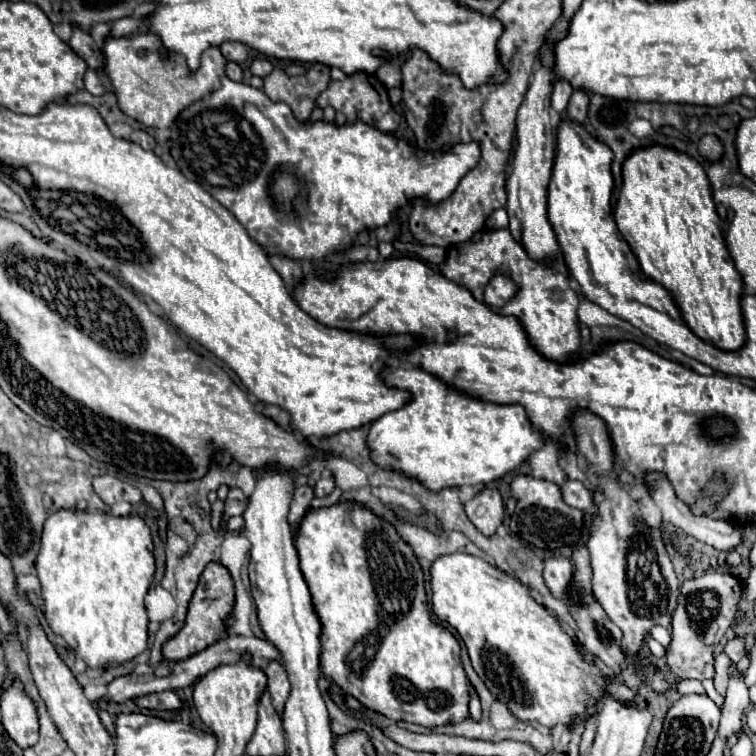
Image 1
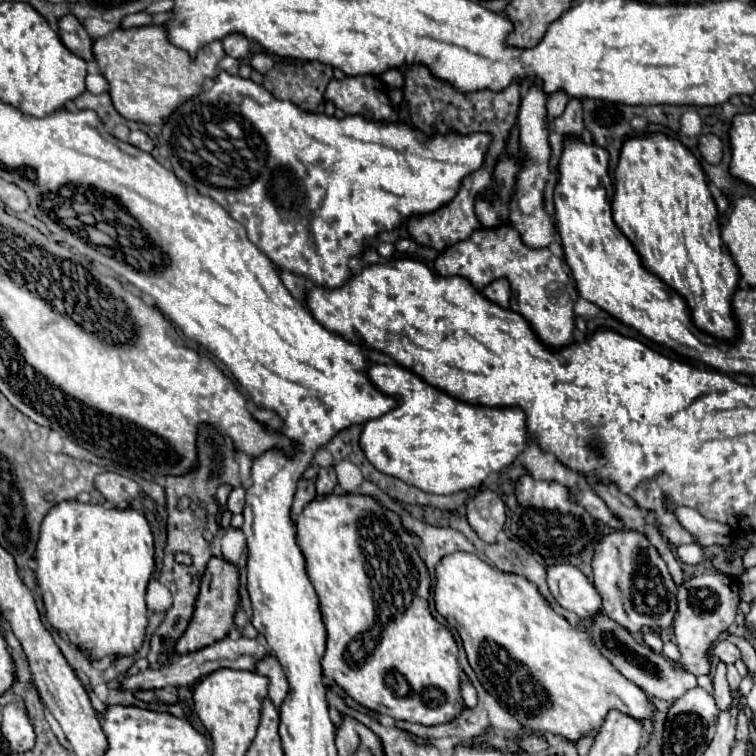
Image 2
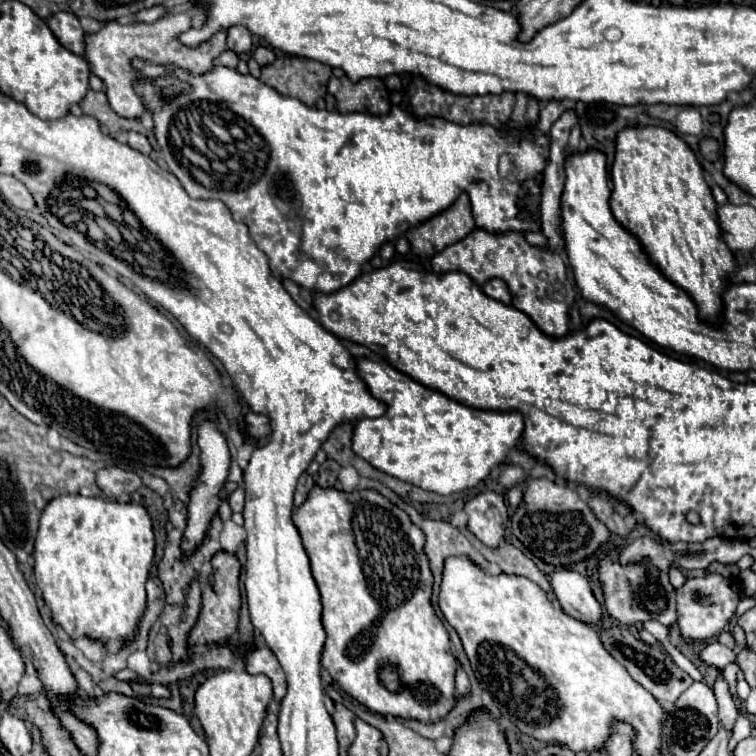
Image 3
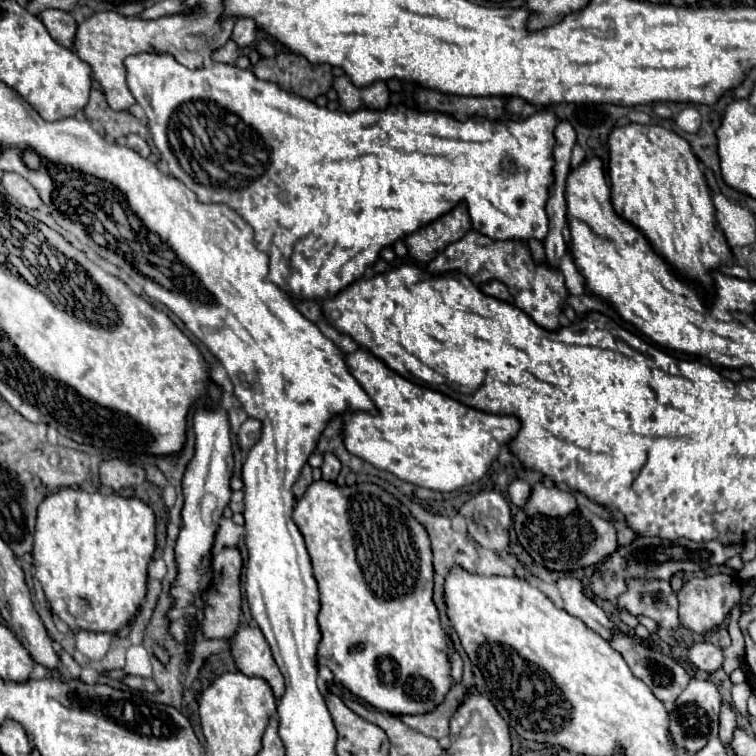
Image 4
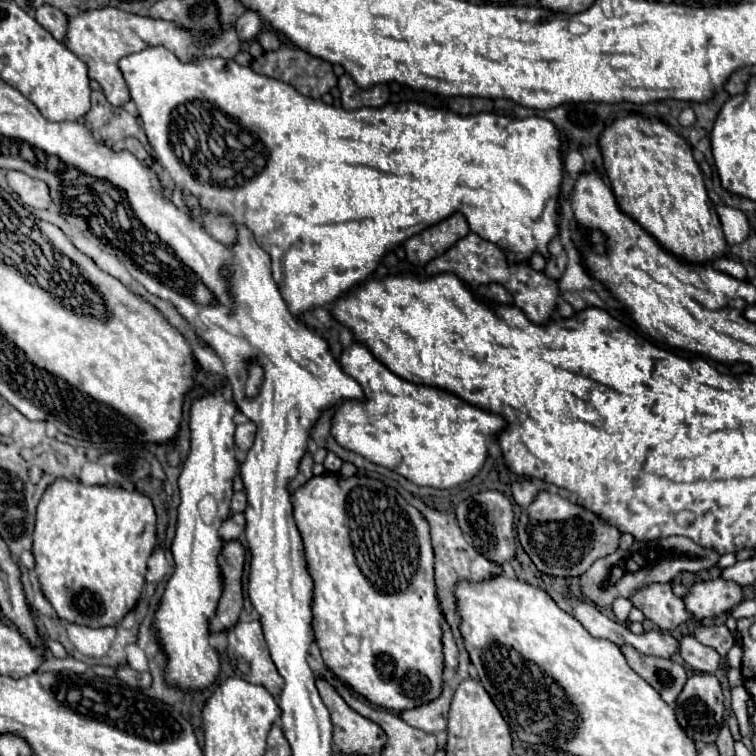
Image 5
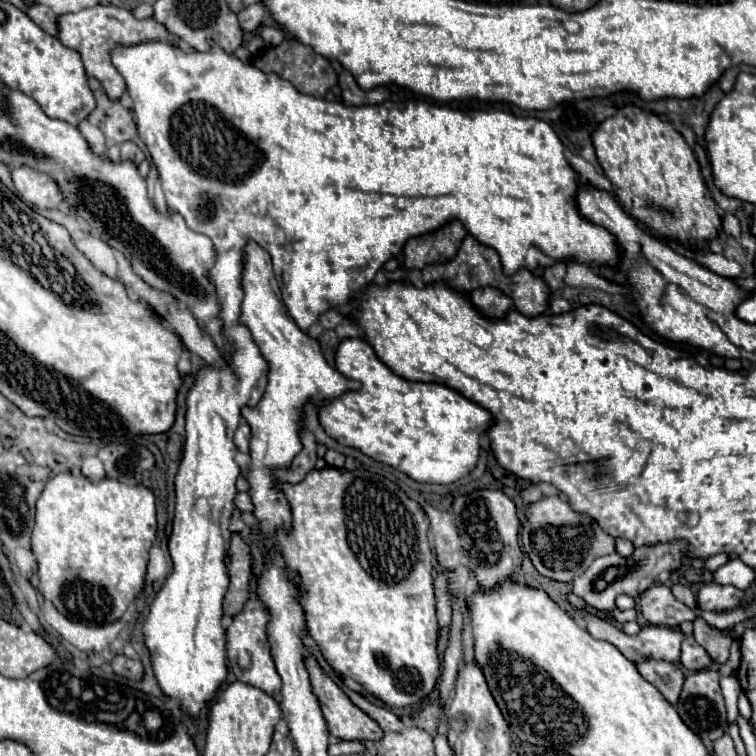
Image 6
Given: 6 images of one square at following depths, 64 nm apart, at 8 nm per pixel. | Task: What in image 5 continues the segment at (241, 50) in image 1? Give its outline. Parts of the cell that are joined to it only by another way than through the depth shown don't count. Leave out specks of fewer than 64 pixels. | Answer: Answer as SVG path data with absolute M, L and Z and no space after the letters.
M246 10L246 12L236 20L236 30L238 30L240 40L252 40L252 38L260 32L260 26L262 26L262 18L260 18L260 14L254 12L254 10Z

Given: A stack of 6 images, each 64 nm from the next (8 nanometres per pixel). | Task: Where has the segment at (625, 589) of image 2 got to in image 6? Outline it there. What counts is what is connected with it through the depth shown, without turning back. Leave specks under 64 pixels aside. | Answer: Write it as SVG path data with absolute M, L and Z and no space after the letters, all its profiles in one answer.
M656 584L640 594L640 612L642 616L656 626L670 626L676 628L684 622L692 622L696 618L696 612L692 612L686 604L682 604L668 586Z

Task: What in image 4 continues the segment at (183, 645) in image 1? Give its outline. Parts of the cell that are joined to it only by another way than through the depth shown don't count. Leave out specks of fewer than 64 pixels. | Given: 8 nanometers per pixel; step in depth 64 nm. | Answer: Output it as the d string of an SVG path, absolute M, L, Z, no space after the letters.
M236 546L222 548L212 558L214 568L214 589L209 591L205 598L204 620L200 624L200 630L206 638L230 638L240 624L240 612L242 612L242 592L240 592L240 572L242 572L242 556Z

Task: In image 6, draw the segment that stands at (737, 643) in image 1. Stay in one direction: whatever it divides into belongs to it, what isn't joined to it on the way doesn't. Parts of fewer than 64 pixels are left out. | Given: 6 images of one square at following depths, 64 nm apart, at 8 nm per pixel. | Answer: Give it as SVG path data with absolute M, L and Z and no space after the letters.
M688 634L682 642L682 660L680 662L686 670L702 670L712 664L710 656L706 654L706 650L702 650L702 646L694 640L692 634Z

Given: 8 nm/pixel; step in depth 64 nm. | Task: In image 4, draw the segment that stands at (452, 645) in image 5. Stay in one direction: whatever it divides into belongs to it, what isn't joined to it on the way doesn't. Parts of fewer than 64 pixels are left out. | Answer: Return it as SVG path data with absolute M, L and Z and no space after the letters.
M456 650L450 652L450 672L452 672L452 678L456 682L462 678L462 660L460 660L460 654Z

